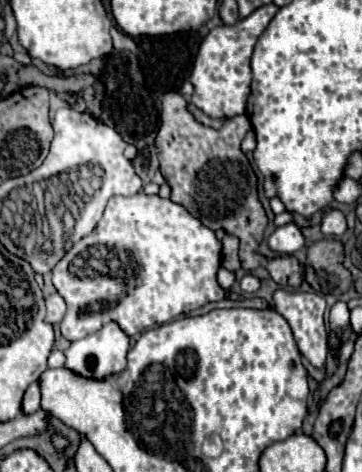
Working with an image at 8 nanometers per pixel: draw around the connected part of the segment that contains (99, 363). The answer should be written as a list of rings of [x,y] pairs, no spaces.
[[[106,323],[100,331],[70,343],[64,351],[66,367],[84,377],[104,379],[126,367],[128,349],[130,337],[116,323]]]

